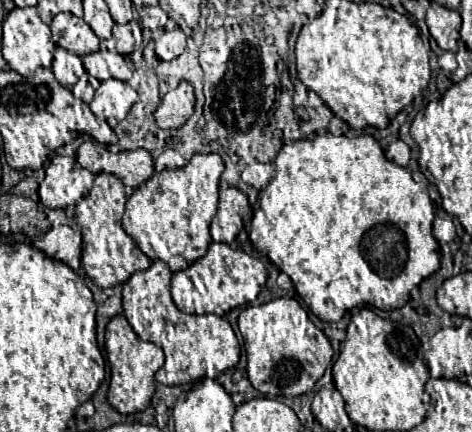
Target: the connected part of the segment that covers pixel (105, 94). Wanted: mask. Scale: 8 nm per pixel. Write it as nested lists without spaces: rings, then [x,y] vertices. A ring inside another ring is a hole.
[[[90,76],[89,83],[95,90],[97,89],[93,102],[89,104],[91,112],[97,118],[119,122],[129,114],[131,106],[139,100],[137,92],[127,82],[121,82],[121,80],[115,80],[115,78],[100,82]]]

